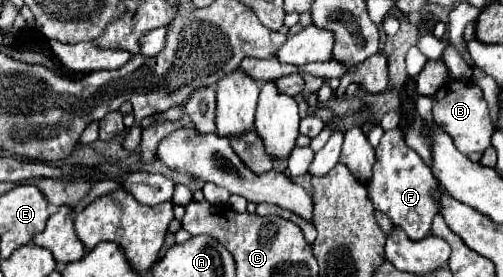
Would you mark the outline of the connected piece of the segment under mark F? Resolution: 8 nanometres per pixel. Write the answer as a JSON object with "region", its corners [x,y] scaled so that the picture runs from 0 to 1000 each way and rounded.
{"region":[[[795,469],[763,477],[751,534],[748,534],[748,592],[744,635],[732,657],[732,722],[755,765],[763,765],[783,816],[799,823],[811,859],[839,866],[855,845],[855,801],[871,773],[871,736],[859,722],[859,693],[871,671],[859,614],[843,592],[843,578],[807,527]]]}

